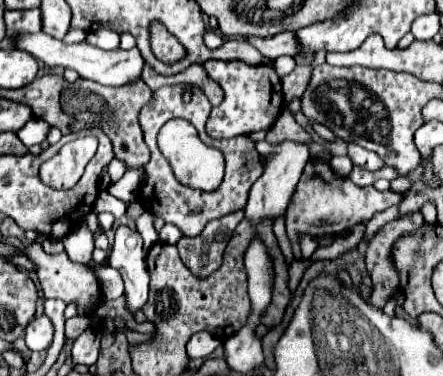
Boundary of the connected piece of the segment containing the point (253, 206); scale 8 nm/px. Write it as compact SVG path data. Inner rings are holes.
M262 140L262 142L256 142L255 147L262 156L274 154L272 160L268 160L264 164L264 174L252 186L248 204L244 206L244 218L248 218L254 226L258 226L264 220L276 220L278 216L286 214L288 206L292 204L294 190L296 190L296 184L300 180L302 168L310 160L310 154L308 154L308 146L306 144L298 144L298 142L282 142L282 144L274 146L274 144L268 144L266 140Z

